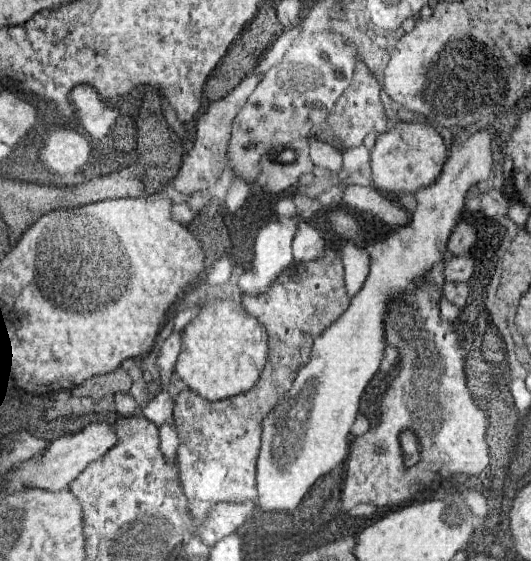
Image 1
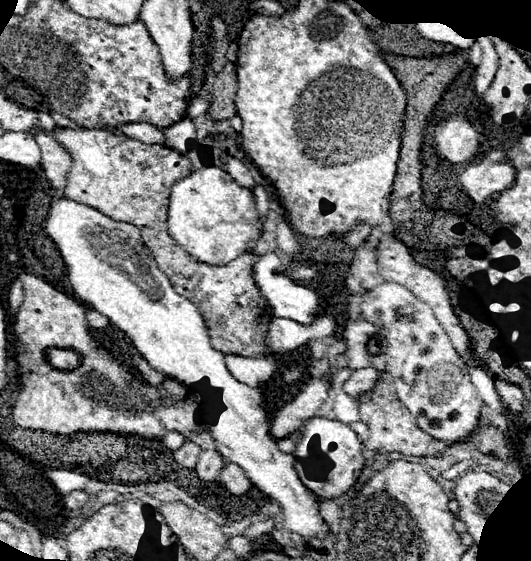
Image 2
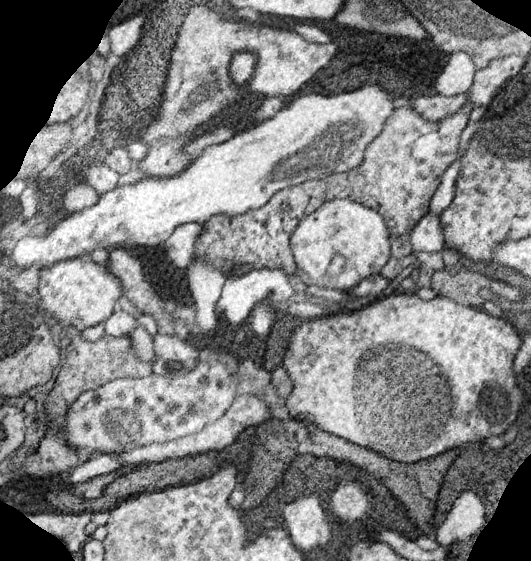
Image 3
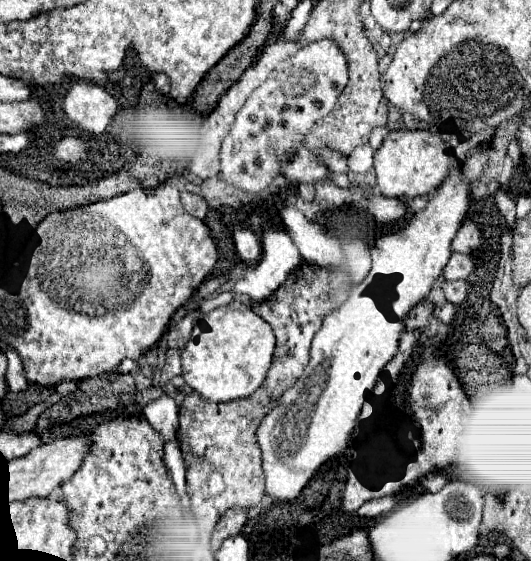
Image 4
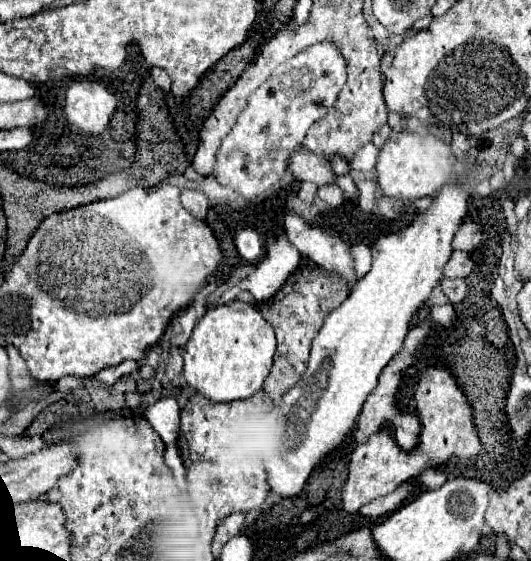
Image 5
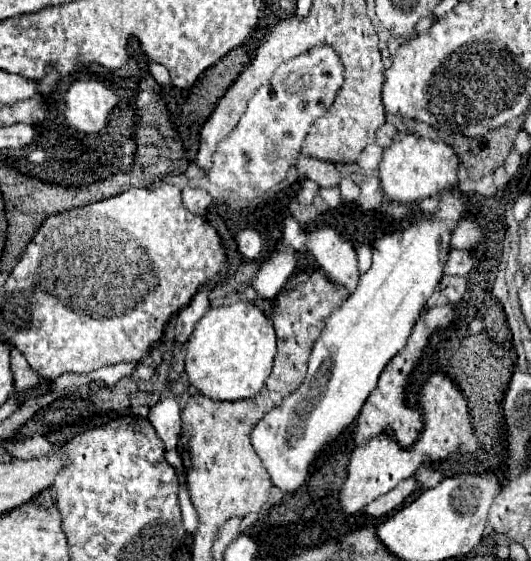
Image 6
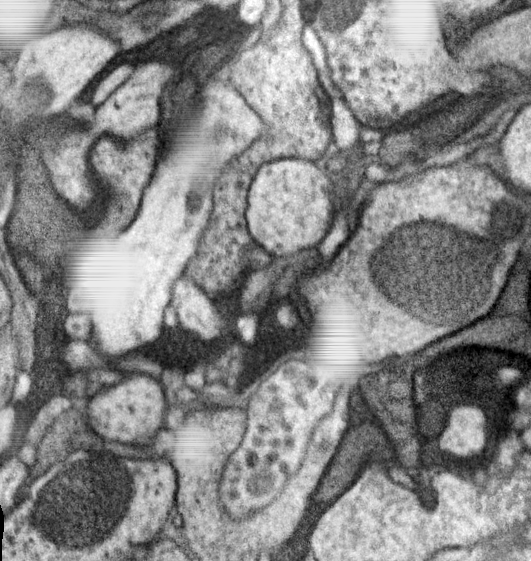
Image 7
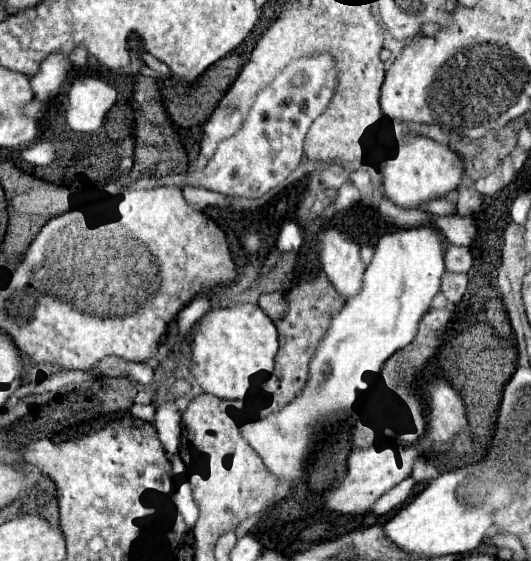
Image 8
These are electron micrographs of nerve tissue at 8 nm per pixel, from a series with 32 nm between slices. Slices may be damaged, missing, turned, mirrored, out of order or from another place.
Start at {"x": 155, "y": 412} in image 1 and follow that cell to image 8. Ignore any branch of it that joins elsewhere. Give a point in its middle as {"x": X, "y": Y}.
{"x": 167, "y": 422}

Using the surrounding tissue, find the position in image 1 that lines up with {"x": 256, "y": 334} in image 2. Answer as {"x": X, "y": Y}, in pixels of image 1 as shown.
{"x": 319, "y": 271}

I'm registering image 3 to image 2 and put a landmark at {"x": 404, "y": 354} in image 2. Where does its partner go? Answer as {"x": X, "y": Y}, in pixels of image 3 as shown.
{"x": 158, "y": 394}

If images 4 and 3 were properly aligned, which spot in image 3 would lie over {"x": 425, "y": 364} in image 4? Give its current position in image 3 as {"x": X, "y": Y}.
{"x": 185, "y": 119}

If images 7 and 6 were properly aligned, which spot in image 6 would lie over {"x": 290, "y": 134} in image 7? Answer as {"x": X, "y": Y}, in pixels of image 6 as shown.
{"x": 222, "y": 423}

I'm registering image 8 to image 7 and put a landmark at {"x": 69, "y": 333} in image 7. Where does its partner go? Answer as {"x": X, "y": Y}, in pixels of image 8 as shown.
{"x": 467, "y": 255}

